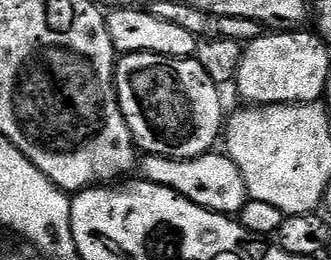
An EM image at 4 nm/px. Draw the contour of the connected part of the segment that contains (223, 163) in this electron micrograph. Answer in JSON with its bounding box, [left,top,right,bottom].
[138,153,248,217]

